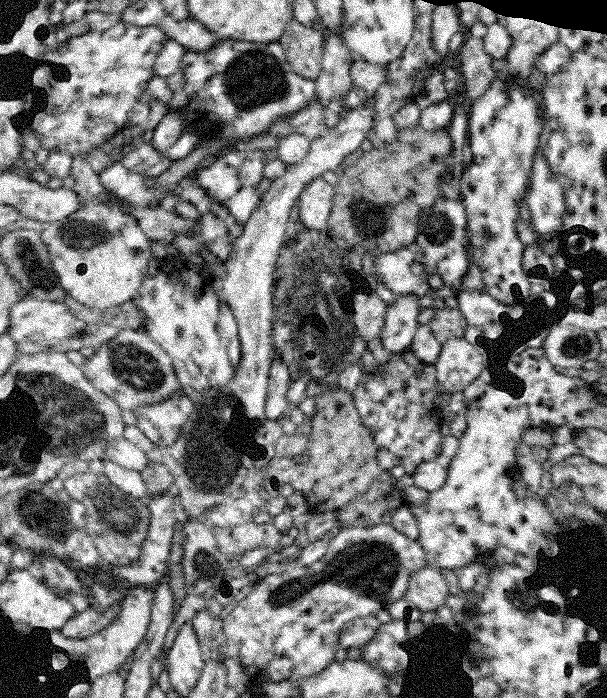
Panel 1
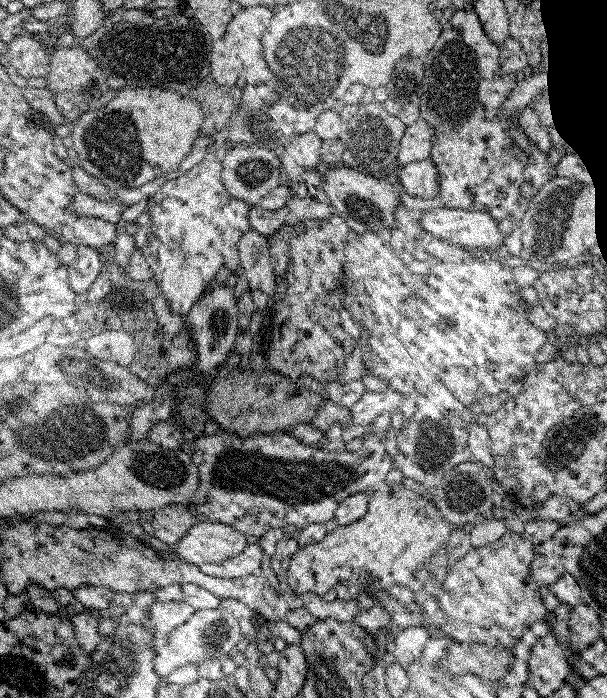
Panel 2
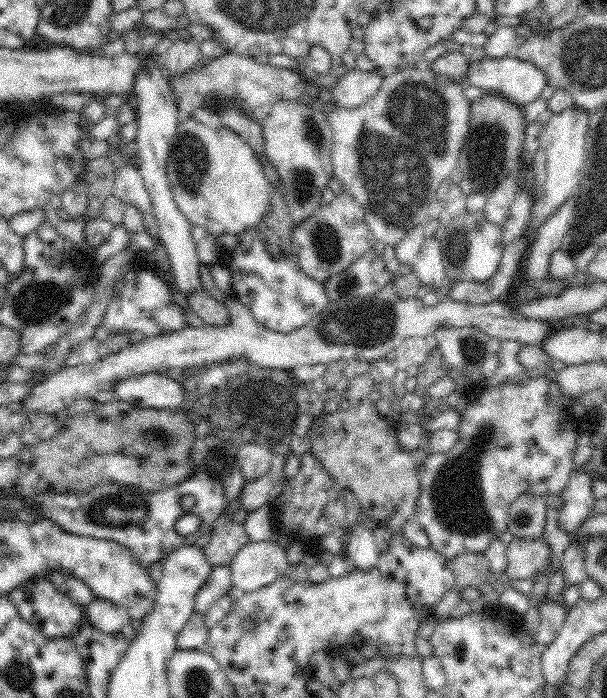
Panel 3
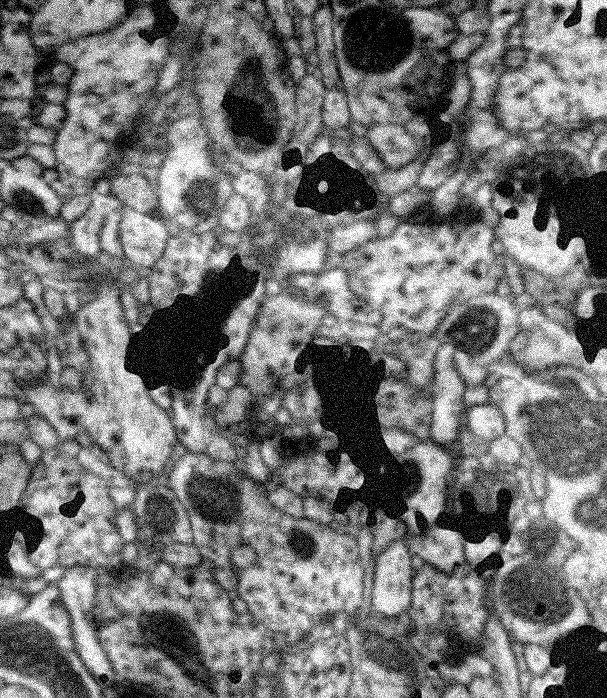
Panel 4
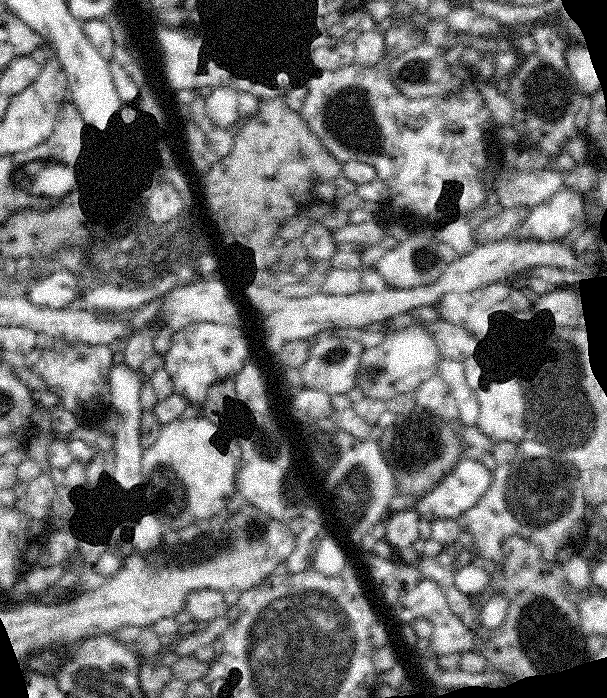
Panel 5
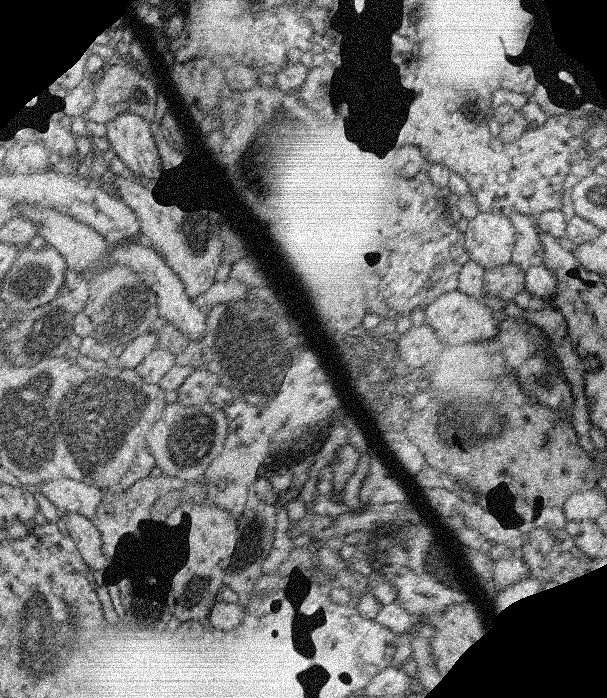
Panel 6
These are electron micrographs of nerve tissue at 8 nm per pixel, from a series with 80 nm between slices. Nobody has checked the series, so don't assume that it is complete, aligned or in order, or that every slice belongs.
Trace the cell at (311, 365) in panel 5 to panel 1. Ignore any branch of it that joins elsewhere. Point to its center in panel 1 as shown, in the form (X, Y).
(126, 480)

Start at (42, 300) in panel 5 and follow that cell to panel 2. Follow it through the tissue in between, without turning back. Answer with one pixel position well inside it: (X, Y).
(117, 346)

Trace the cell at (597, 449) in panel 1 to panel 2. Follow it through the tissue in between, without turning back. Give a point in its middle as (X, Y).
(293, 662)

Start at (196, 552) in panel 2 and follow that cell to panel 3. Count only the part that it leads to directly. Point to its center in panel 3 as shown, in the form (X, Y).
(255, 566)

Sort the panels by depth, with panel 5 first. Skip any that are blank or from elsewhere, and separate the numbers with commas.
5, 3, 1, 6, 4, 2

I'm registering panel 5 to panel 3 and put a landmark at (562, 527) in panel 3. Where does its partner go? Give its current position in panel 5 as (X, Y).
(458, 47)

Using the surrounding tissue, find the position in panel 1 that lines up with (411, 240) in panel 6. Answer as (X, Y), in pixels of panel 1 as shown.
(403, 415)

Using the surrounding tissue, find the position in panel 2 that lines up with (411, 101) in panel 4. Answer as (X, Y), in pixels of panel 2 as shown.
(47, 262)

